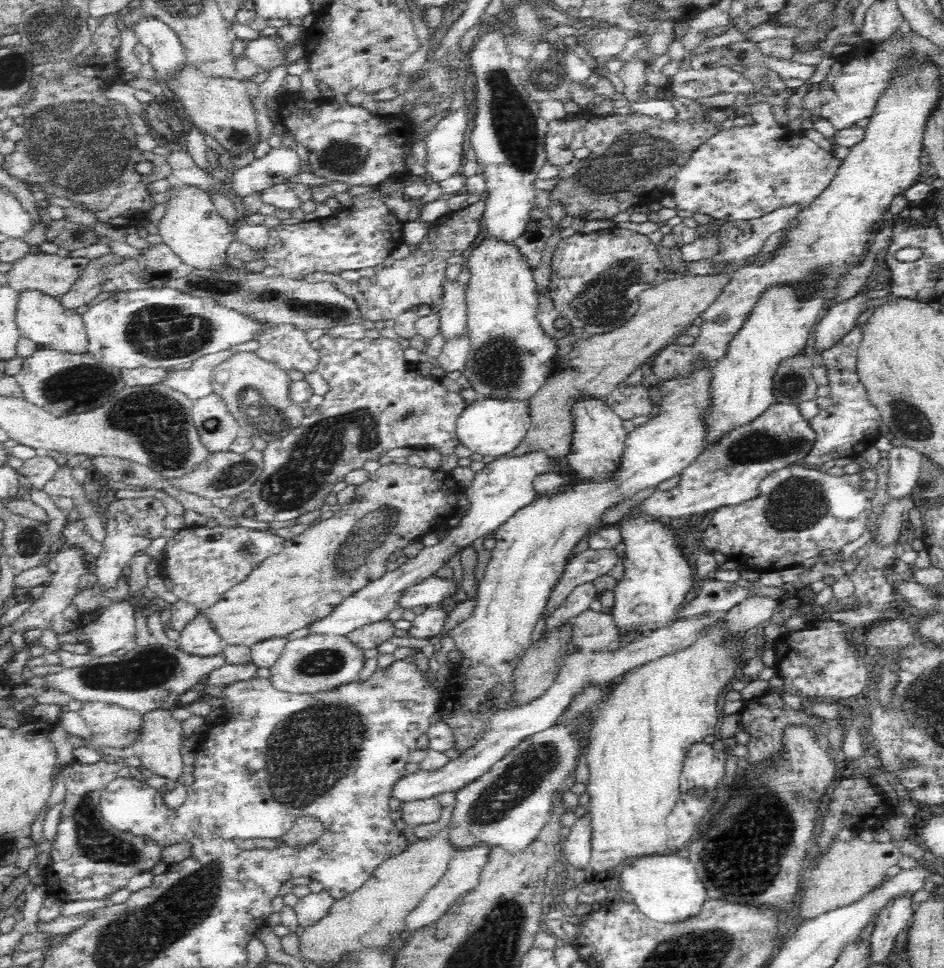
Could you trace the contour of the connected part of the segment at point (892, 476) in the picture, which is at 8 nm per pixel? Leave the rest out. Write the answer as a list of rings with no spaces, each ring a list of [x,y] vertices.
[[[895,446],[889,451],[887,493],[890,500],[904,500],[914,492],[922,470],[923,454],[909,446]]]

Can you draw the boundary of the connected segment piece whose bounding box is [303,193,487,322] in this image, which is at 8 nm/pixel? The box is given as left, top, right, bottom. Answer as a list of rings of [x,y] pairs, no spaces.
[[[484,193],[476,204],[471,204],[458,212],[448,213],[432,223],[428,234],[416,250],[403,259],[396,259],[390,267],[377,271],[373,277],[347,282],[340,274],[318,272],[306,276],[303,280],[312,285],[330,283],[338,293],[355,300],[360,311],[361,322],[395,319],[404,312],[416,310],[422,304],[438,301],[442,297],[442,282],[446,278],[447,259],[453,255],[462,255],[476,238],[481,229],[480,221],[483,218],[486,198],[487,194]]]

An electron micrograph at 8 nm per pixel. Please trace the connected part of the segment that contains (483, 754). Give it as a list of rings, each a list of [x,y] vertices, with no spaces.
[[[702,615],[689,621],[676,621],[670,626],[661,626],[647,635],[639,637],[633,644],[626,646],[615,654],[608,653],[586,653],[584,651],[572,650],[565,660],[565,666],[559,672],[547,694],[526,704],[520,708],[494,707],[486,716],[483,722],[483,729],[478,735],[472,748],[461,752],[460,756],[446,766],[438,770],[407,773],[400,780],[397,780],[390,789],[389,796],[408,803],[412,801],[427,799],[442,792],[458,792],[470,782],[478,780],[482,774],[486,774],[494,764],[504,759],[515,746],[522,740],[546,730],[553,726],[553,722],[562,714],[562,711],[570,704],[574,694],[582,692],[588,684],[609,687],[617,681],[626,670],[636,668],[644,662],[654,660],[655,657],[666,656],[667,653],[675,652],[676,649],[686,648],[695,640],[696,636],[702,634],[706,625],[714,624],[722,619],[722,615]]]

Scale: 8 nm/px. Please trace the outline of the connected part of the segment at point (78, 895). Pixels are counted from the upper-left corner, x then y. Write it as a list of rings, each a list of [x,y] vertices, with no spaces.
[[[72,762],[63,766],[66,791],[57,832],[50,852],[52,863],[44,872],[44,884],[50,895],[62,903],[78,900],[103,900],[125,888],[129,880],[141,872],[148,872],[160,862],[163,847],[146,836],[134,836],[112,828],[100,812],[99,800],[108,783],[115,778],[131,778],[148,783],[160,792],[161,799],[170,807],[182,804],[187,787],[179,781],[158,776],[143,767],[129,767],[123,762]]]

